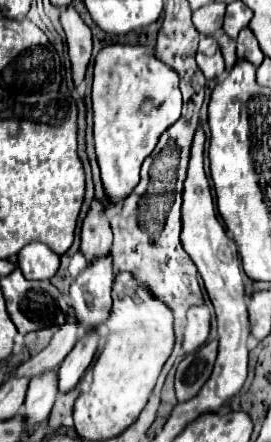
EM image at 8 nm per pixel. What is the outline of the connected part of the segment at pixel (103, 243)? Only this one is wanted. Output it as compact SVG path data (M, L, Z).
M95 200L83 220L81 252L87 260L91 260L91 256L103 256L103 252L111 250L113 234L111 234L111 226L103 210L105 210L103 204Z

